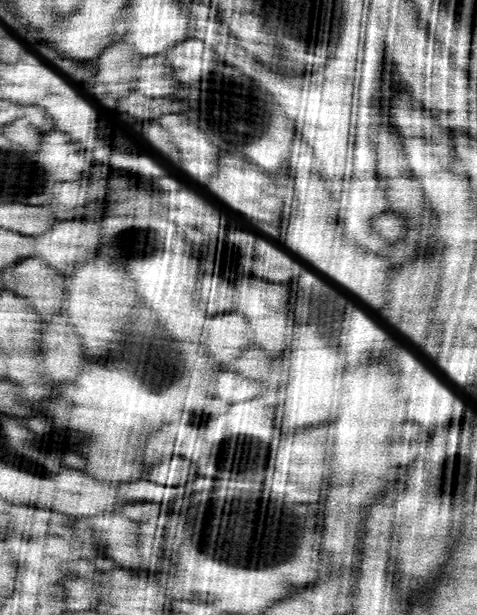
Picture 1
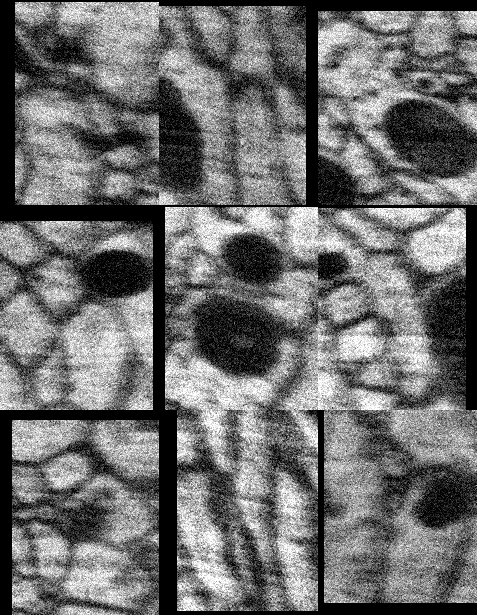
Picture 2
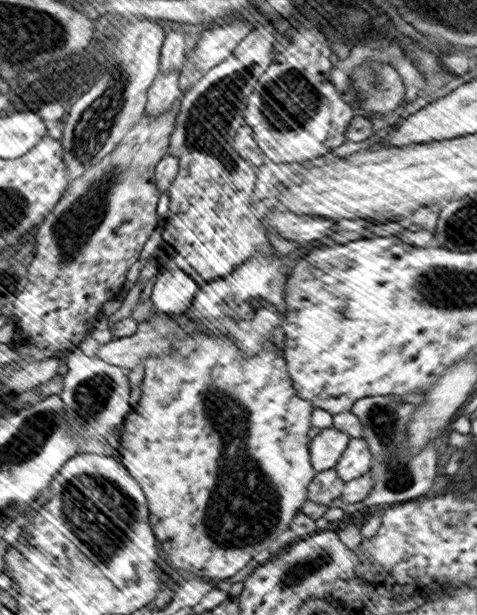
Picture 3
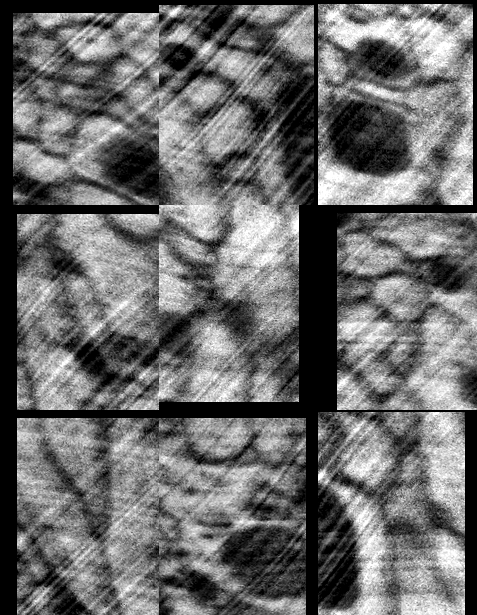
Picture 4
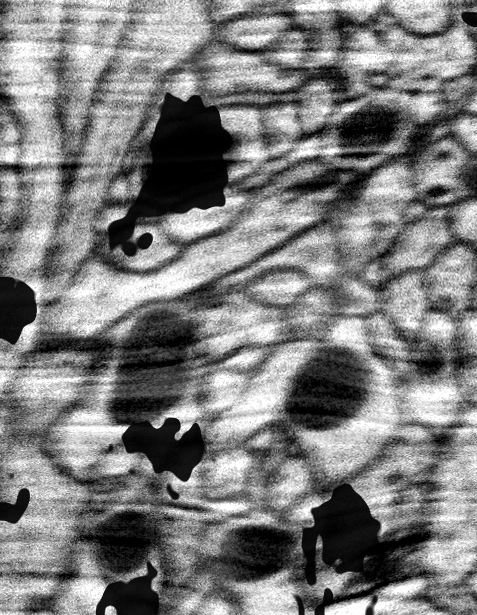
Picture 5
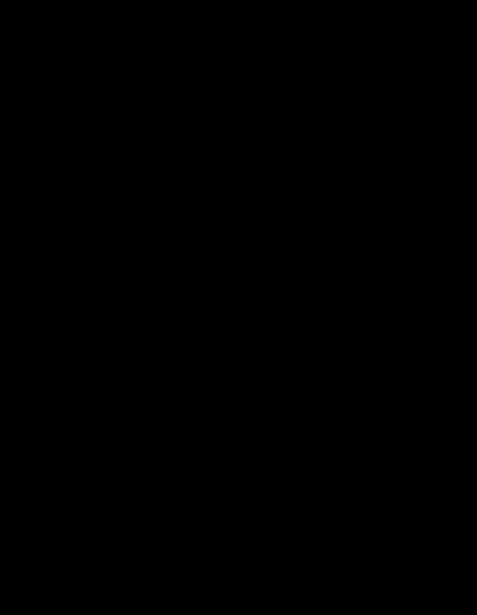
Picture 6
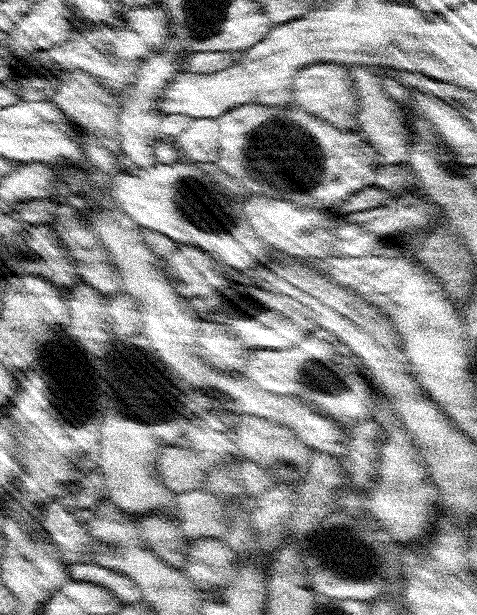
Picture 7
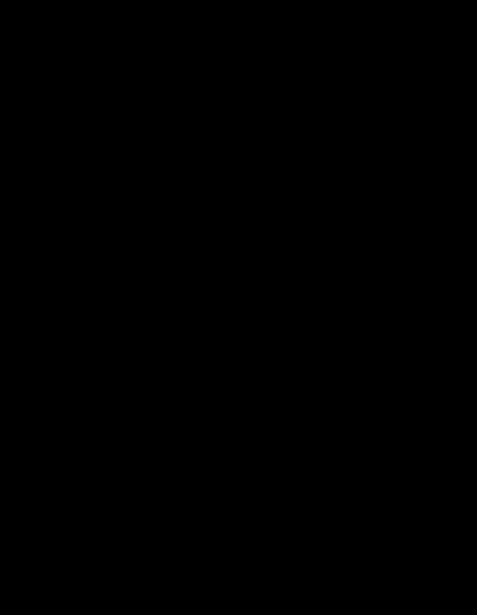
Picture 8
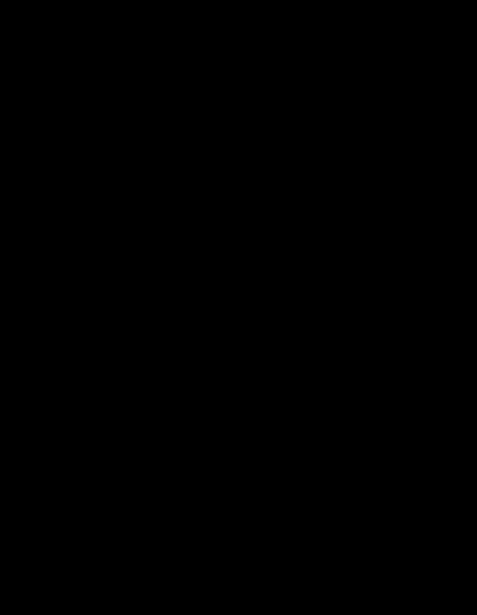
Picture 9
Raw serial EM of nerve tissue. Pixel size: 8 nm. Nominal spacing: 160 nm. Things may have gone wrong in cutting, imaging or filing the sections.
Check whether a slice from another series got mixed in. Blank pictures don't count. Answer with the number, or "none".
3

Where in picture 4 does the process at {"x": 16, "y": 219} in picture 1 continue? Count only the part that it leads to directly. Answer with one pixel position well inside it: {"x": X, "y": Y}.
{"x": 365, "y": 258}

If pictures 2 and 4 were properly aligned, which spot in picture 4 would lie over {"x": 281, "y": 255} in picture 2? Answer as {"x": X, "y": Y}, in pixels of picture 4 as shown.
{"x": 410, "y": 54}

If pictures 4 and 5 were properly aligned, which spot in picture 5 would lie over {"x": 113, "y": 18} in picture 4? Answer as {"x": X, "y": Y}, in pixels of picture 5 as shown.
{"x": 225, "y": 13}

